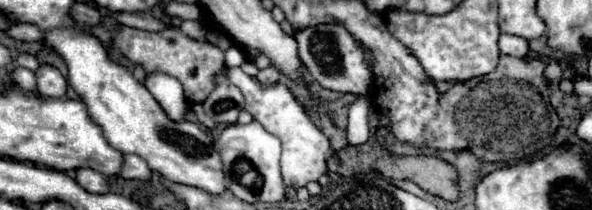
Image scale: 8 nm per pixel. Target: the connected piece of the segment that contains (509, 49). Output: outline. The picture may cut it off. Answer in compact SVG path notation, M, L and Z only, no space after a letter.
M500 34L498 46L500 46L500 52L502 52L502 54L516 56L516 58L526 58L528 52L530 52L528 40L518 38L518 36L510 36L510 34Z

